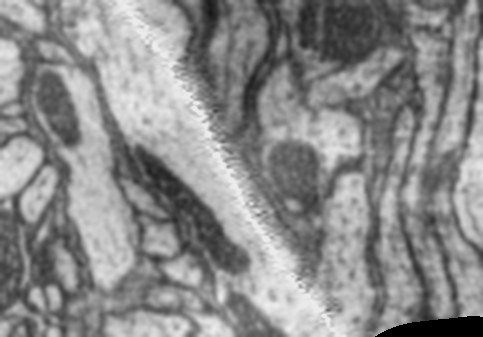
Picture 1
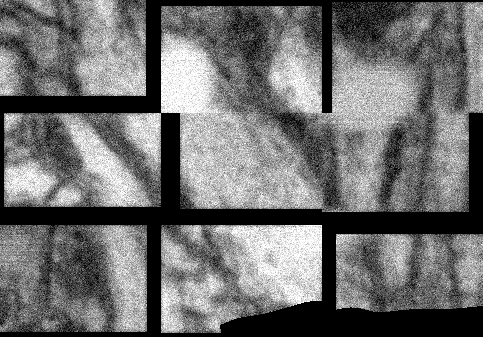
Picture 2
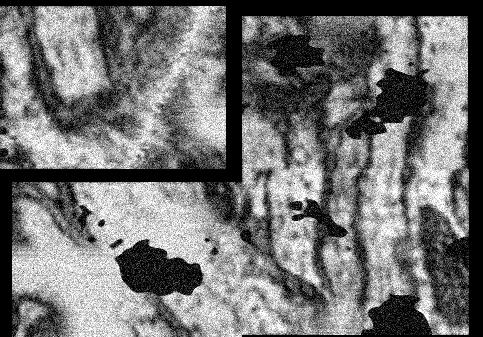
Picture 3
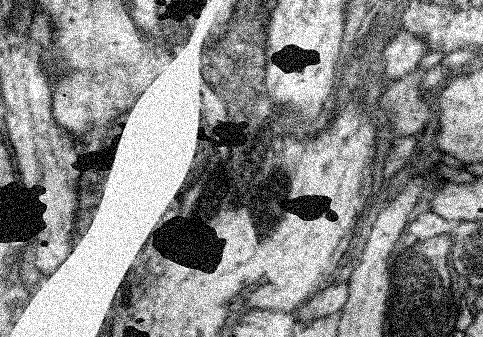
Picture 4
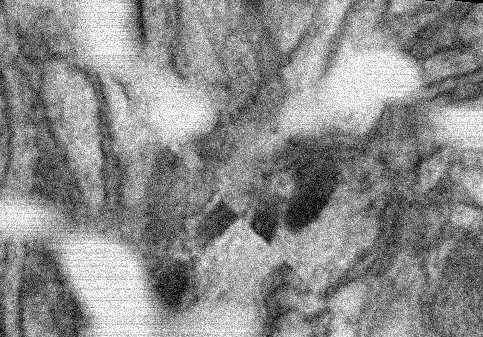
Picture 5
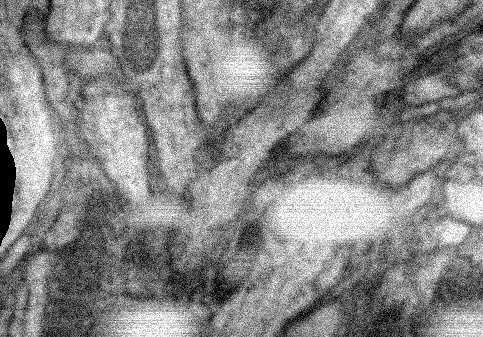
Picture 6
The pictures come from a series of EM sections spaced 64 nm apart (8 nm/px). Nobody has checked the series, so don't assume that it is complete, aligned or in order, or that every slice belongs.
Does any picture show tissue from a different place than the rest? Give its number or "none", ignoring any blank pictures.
none

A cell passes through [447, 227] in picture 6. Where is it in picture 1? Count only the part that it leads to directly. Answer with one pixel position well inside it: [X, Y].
[34, 201]

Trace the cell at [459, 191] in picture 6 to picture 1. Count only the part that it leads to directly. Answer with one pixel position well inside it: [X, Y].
[8, 171]

